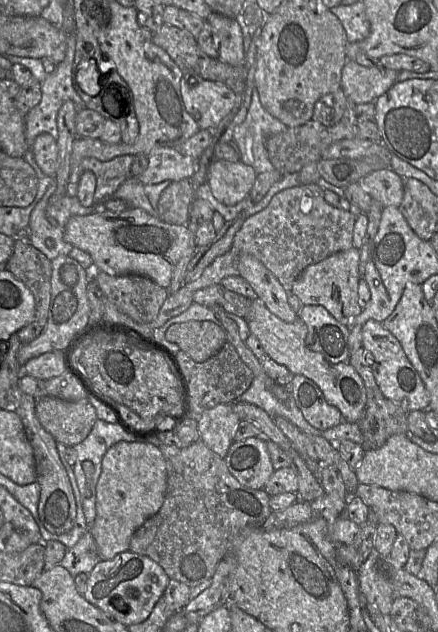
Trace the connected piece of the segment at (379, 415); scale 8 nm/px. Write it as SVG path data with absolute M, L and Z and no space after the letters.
M363 347L352 352L348 361L361 376L366 388L365 410L357 422L363 436L363 449L380 448L389 437L407 434L407 413L410 411L405 411L382 394L370 367L365 364Z

